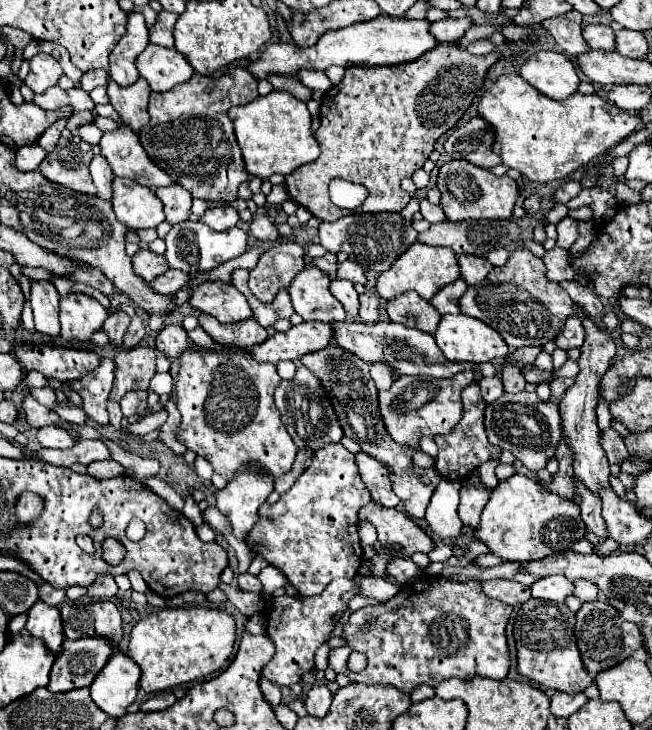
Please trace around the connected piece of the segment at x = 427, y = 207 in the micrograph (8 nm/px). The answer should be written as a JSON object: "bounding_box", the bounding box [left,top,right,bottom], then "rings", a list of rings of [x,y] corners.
{"bounding_box":[420,199,446,223],"rings":[[[422,199],[422,201],[420,201],[420,213],[422,213],[424,219],[430,221],[430,223],[446,221],[446,215],[444,215],[442,207],[440,207],[440,205],[432,205],[428,199]]]}

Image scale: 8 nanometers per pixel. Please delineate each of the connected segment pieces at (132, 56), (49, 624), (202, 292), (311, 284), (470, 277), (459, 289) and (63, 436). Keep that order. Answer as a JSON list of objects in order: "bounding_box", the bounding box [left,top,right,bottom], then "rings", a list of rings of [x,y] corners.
[{"bounding_box":[108,13,148,87],"rings":[[[130,13],[128,31],[110,53],[110,69],[108,69],[110,79],[116,81],[120,87],[128,87],[134,81],[138,81],[140,73],[136,69],[136,57],[146,49],[146,45],[148,45],[148,29],[144,17],[142,13]]]},{"bounding_box":[26,601,64,655],"rings":[[[36,601],[26,615],[28,615],[28,623],[26,623],[28,633],[34,637],[42,637],[46,641],[46,647],[54,655],[58,655],[58,649],[64,641],[58,607],[52,607],[44,601]]]},{"bounding_box":[190,283,252,323],"rings":[[[202,283],[192,291],[190,305],[202,313],[216,317],[220,323],[236,323],[250,319],[252,307],[232,283]]]},{"bounding_box":[288,265,346,323],"rings":[[[306,265],[306,269],[298,273],[298,277],[294,277],[288,291],[296,313],[304,321],[332,323],[346,319],[346,311],[332,297],[328,285],[330,285],[328,275],[314,265]]]},{"bounding_box":[458,255,492,285],"rings":[[[462,255],[462,257],[458,257],[458,265],[460,265],[462,279],[464,279],[468,285],[476,285],[478,281],[482,281],[482,279],[492,271],[492,265],[488,263],[486,257]]]},{"bounding_box":[432,279,466,315],"rings":[[[462,279],[450,283],[450,285],[444,285],[434,297],[432,297],[432,305],[438,309],[440,315],[446,315],[446,313],[460,313],[460,307],[458,307],[458,299],[464,295],[466,291],[466,283]]]},{"bounding_box":[38,427,76,449],"rings":[[[42,427],[38,429],[38,441],[42,447],[52,447],[52,449],[68,449],[74,447],[76,439],[60,427]]]}]

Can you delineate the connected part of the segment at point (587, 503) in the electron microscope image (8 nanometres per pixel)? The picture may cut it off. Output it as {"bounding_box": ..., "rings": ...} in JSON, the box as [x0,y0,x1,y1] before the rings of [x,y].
{"bounding_box":[576,481,606,537],"rings":[[[576,481],[576,489],[580,495],[580,509],[582,509],[582,519],[586,521],[588,529],[598,535],[598,537],[606,537],[606,523],[602,521],[600,515],[600,501],[594,493],[590,493],[580,481]]]}

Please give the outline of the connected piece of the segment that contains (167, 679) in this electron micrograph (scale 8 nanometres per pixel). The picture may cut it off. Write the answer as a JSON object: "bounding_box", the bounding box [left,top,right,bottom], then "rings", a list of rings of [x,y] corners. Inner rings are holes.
{"bounding_box":[128,607,236,693],"rings":[[[182,607],[162,609],[138,621],[130,635],[128,657],[142,669],[140,687],[146,693],[164,691],[176,685],[198,681],[222,669],[232,655],[236,639],[234,619],[222,609]]]}

